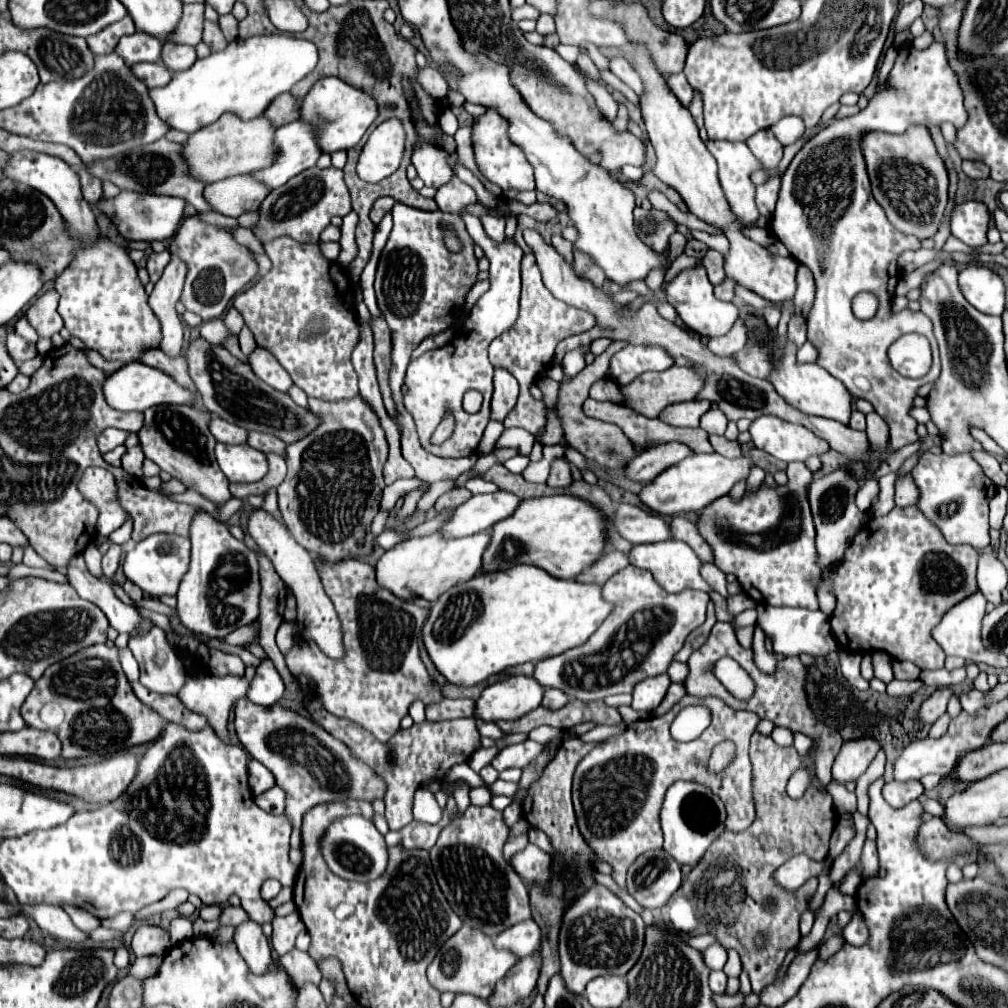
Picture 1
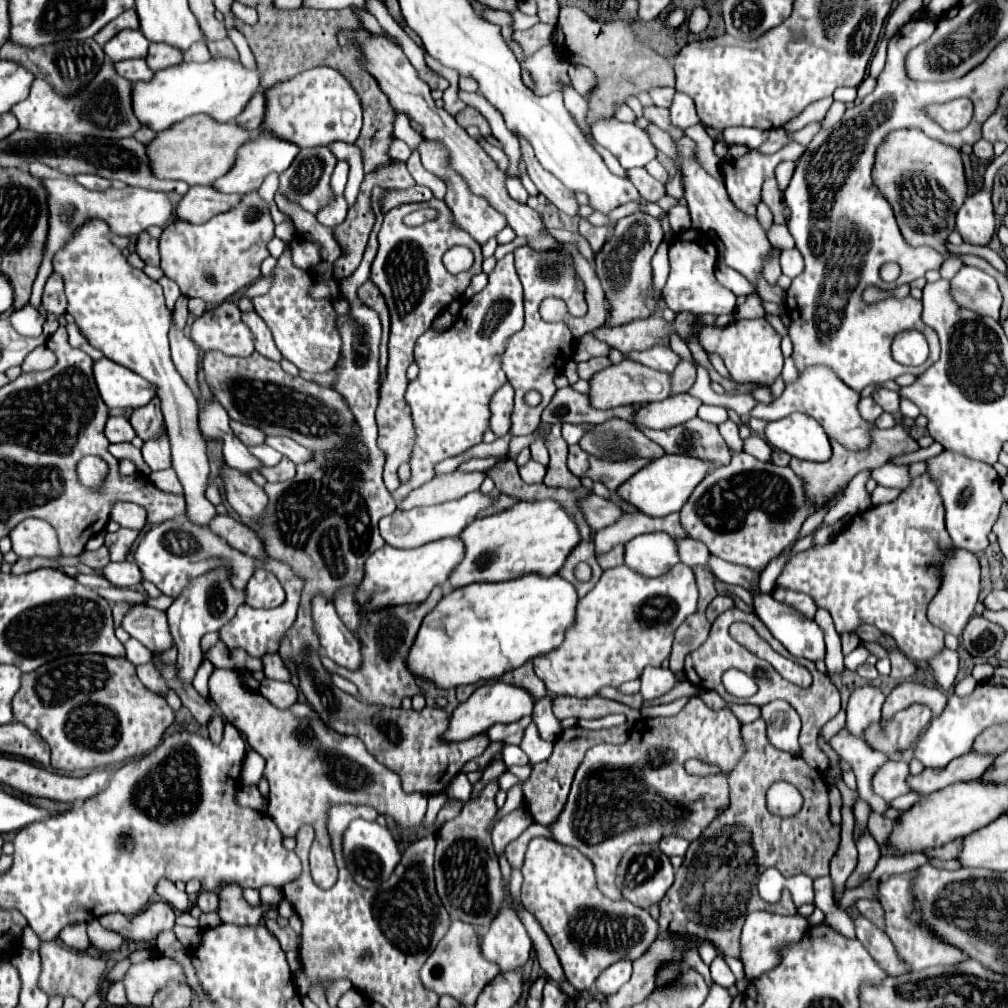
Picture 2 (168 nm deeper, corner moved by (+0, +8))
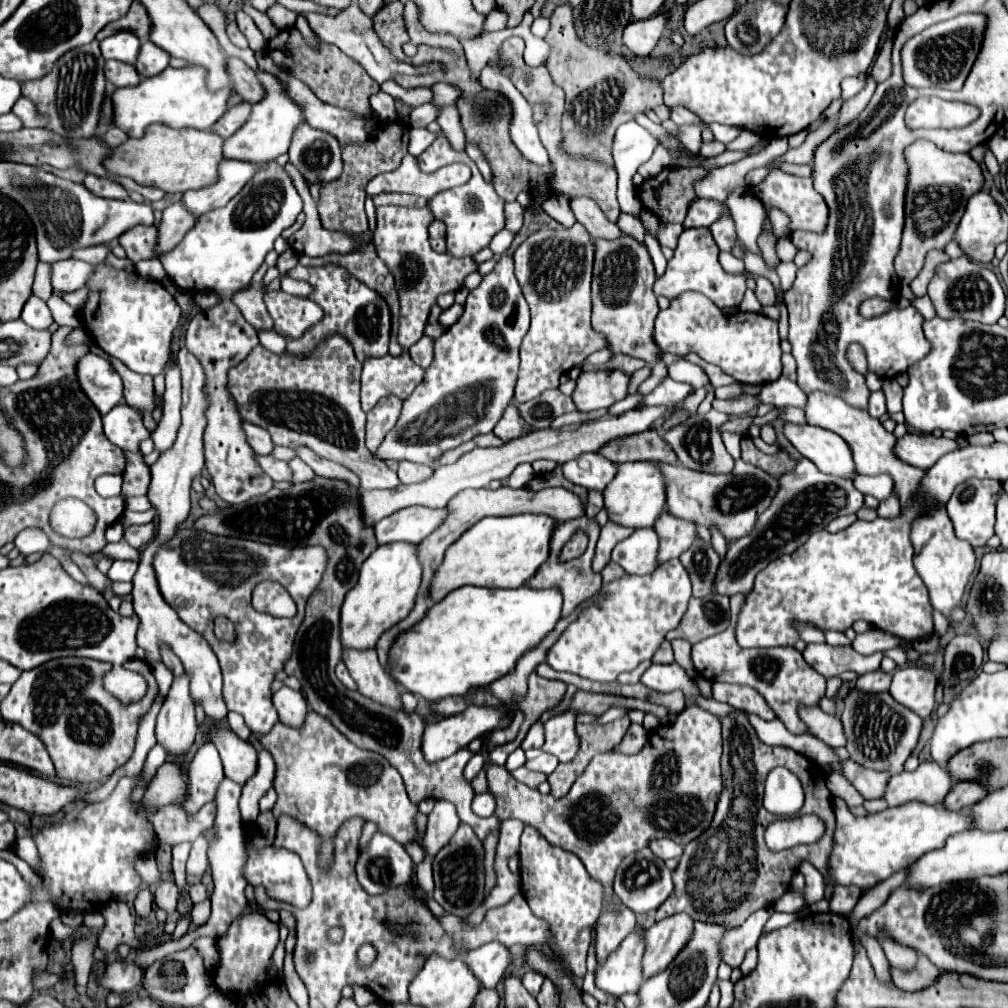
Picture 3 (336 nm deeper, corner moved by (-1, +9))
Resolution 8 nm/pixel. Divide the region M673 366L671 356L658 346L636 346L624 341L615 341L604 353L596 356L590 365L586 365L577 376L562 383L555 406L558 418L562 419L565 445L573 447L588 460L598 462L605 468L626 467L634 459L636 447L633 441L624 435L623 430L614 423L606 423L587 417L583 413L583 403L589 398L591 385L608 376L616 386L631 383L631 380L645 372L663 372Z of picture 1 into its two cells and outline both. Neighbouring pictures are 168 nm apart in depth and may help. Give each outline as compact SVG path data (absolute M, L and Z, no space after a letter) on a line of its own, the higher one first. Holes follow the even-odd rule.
M615 341L609 345L604 353L596 356L590 365L586 365L577 376L570 378L568 382L562 383L555 406L558 418L562 419L565 445L573 447L588 460L598 462L605 468L626 467L630 460L634 459L636 447L633 441L624 435L623 430L614 423L606 423L587 417L583 413L583 403L589 398L591 385L604 379L610 368L610 361L615 353L628 345L624 341Z
M628 344L613 355L607 376L622 386L642 373L663 372L672 366L671 356L661 347Z

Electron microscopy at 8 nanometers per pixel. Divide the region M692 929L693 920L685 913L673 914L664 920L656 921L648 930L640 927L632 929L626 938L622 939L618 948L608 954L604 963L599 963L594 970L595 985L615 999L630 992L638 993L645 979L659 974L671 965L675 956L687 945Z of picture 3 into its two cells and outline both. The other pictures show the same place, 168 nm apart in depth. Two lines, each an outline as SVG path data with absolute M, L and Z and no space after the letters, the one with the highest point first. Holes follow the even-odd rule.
M678 913L656 921L656 924L645 930L646 950L643 956L643 976L651 978L671 965L675 956L680 953L691 938L693 920L688 914Z
M632 929L594 970L597 988L615 999L630 992L638 993L645 981L642 969L645 950L645 930Z

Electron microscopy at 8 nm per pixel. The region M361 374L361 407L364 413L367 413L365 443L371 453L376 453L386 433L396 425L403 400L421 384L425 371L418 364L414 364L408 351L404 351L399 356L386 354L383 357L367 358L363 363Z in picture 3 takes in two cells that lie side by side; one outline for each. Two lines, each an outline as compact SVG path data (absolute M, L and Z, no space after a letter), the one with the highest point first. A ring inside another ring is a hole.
M408 351L399 356L386 354L383 357L370 357L363 363L361 376L361 403L364 413L370 412L379 400L388 396L397 396L400 400L408 398L412 391L421 384L425 371L418 364L414 364Z
M388 396L378 401L376 406L367 413L365 427L365 443L371 453L376 453L386 433L396 425L403 401L397 396Z

